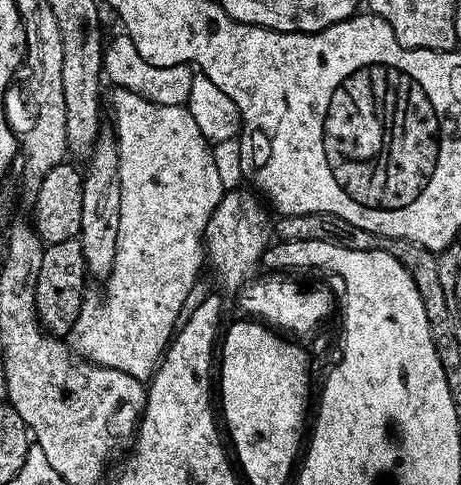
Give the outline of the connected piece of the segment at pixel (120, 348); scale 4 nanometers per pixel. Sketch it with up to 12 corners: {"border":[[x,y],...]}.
{"border":[[118,88],[119,239],[71,348],[148,382],[215,291],[227,190],[185,105]]}

